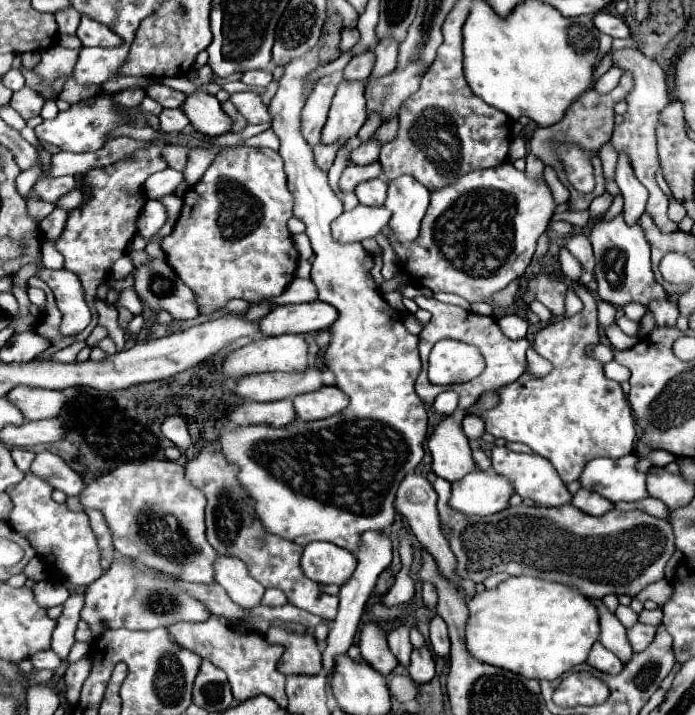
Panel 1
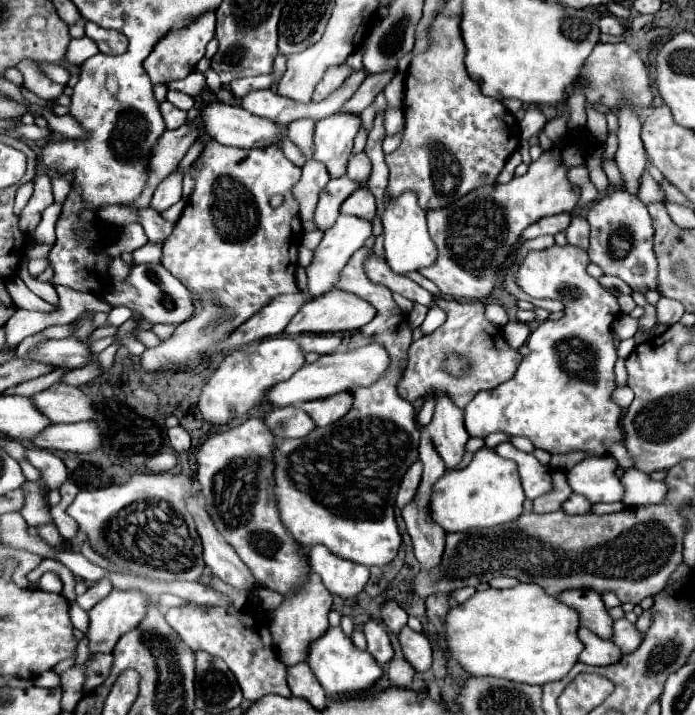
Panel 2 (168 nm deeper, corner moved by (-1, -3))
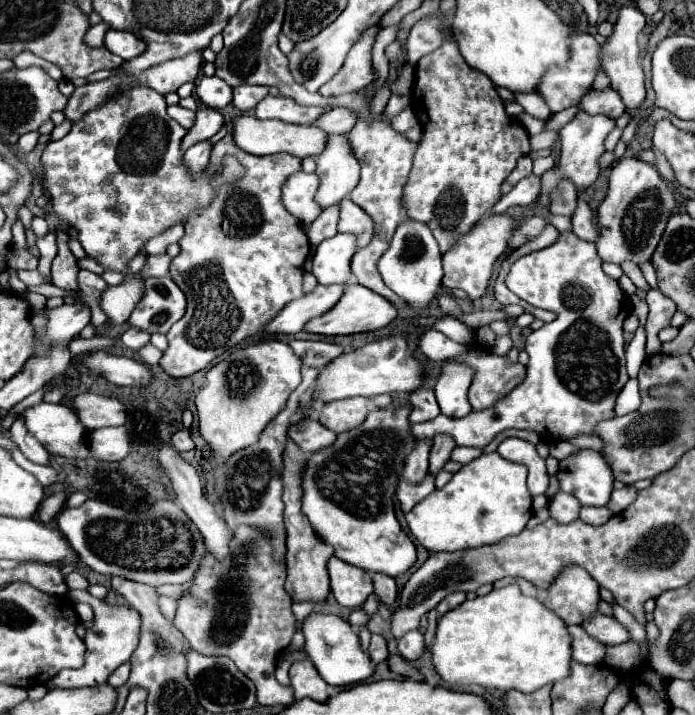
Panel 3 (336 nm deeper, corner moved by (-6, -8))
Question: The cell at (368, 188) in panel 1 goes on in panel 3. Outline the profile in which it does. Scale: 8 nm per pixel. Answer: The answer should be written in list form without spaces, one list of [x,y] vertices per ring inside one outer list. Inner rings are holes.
[[[345,198],[341,202],[339,232],[351,232],[357,236],[357,248],[365,248],[373,238],[373,220],[355,202]]]

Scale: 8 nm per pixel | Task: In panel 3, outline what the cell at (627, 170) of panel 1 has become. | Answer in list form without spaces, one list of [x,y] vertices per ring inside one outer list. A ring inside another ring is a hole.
[[[623,6],[619,10],[619,18],[615,22],[613,34],[607,38],[607,42],[601,46],[601,68],[611,80],[611,88],[617,90],[627,106],[627,112],[635,116],[641,102],[645,100],[645,86],[643,86],[643,70],[639,64],[639,32],[645,26],[645,16],[635,6]]]

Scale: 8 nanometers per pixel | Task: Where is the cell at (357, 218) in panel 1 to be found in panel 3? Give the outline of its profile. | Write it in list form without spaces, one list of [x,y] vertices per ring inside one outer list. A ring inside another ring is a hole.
[[[337,234],[315,248],[311,274],[319,284],[345,284],[351,278],[351,256],[357,252],[353,234]]]

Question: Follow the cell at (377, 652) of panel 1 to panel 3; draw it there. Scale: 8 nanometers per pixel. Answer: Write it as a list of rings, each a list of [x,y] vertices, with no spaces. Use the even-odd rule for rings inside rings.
[[[373,634],[371,646],[369,646],[369,658],[373,660],[373,664],[379,664],[379,662],[387,660],[387,656],[389,656],[389,652],[387,652],[387,642],[385,642],[385,638]]]

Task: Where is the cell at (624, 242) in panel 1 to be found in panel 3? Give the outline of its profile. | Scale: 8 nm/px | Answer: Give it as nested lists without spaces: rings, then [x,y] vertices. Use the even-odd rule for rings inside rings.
[[[619,158],[615,166],[611,166],[609,192],[599,206],[601,236],[597,240],[597,252],[601,260],[615,264],[623,260],[635,260],[637,264],[651,260],[675,206],[675,190],[659,174],[655,164],[639,158]]]

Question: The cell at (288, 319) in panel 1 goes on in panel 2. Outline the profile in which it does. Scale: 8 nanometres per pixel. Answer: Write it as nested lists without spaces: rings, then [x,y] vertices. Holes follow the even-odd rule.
[[[328,291],[300,307],[300,311],[290,319],[284,333],[286,335],[298,335],[298,333],[336,333],[336,331],[356,331],[362,325],[366,325],[374,317],[374,307],[362,301],[356,295],[344,293],[344,291]]]

